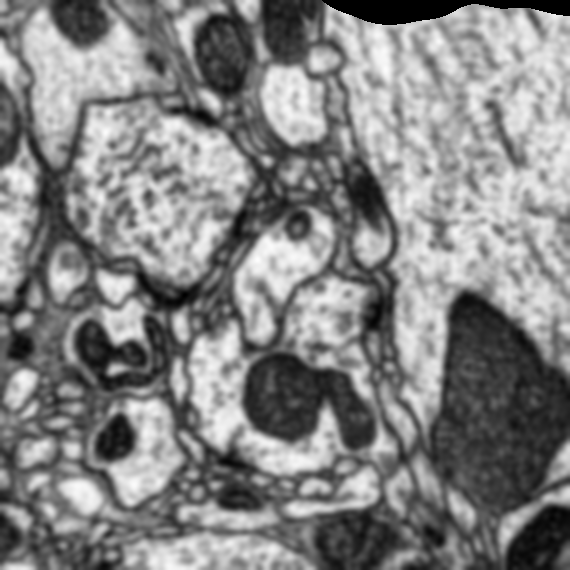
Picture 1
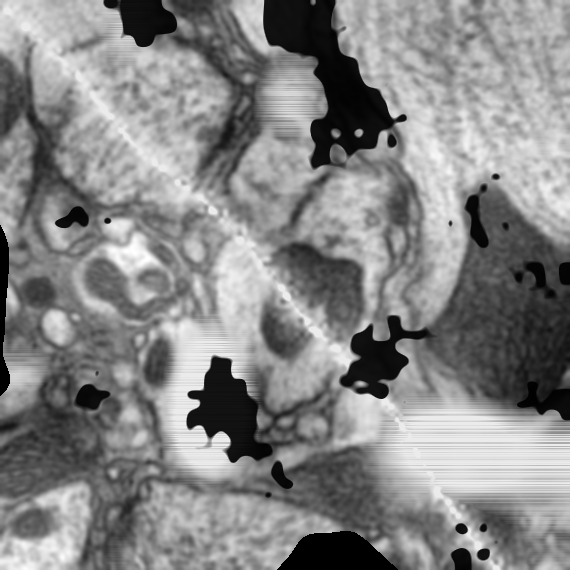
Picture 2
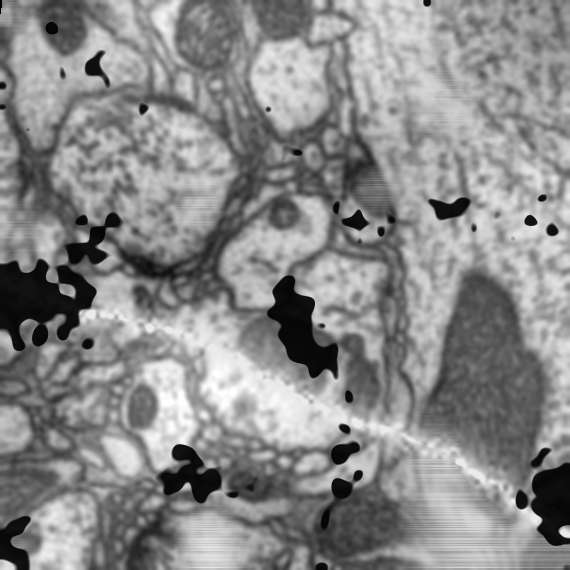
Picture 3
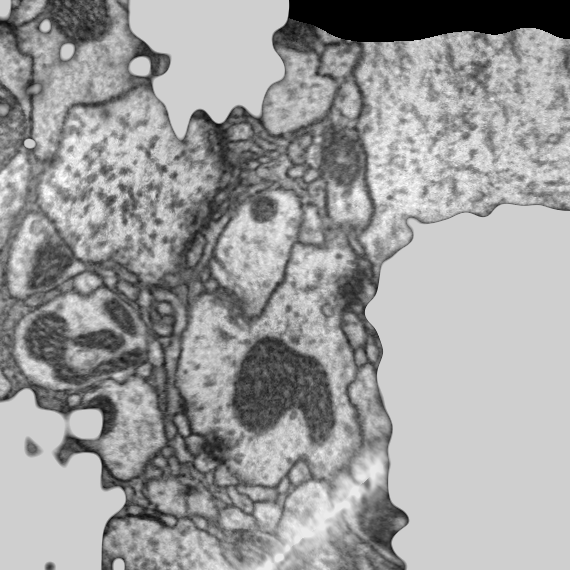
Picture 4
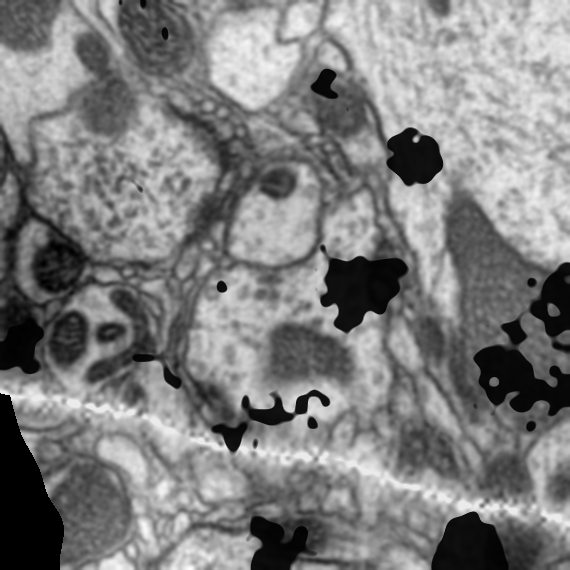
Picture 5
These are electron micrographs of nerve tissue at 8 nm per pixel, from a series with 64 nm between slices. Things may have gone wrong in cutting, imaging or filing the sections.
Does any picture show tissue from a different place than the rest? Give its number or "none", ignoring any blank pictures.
none

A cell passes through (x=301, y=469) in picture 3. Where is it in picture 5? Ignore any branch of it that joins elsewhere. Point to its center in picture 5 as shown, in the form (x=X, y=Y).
(x=339, y=500)

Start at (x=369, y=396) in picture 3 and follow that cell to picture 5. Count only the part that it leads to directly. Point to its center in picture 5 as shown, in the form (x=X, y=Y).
(x=299, y=345)

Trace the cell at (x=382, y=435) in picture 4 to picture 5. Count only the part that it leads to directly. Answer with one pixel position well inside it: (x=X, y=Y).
(x=401, y=339)

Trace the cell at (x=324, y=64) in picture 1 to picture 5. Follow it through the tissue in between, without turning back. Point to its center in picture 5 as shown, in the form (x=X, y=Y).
(x=302, y=16)

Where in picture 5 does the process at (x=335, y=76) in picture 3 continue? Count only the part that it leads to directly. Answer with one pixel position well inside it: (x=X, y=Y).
(x=329, y=56)

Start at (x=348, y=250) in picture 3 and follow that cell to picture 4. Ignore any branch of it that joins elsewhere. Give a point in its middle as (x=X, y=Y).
(x=312, y=234)

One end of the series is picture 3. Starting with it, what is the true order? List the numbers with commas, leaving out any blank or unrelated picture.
3, 1, 2, 4, 5

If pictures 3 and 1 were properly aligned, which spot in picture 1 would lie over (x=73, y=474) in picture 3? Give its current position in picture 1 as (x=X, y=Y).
(x=17, y=529)

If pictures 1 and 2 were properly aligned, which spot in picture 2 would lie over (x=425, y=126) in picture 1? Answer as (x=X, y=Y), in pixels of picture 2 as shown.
(x=410, y=40)

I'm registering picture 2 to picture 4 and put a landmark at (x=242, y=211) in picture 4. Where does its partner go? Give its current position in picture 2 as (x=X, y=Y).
(x=263, y=128)

